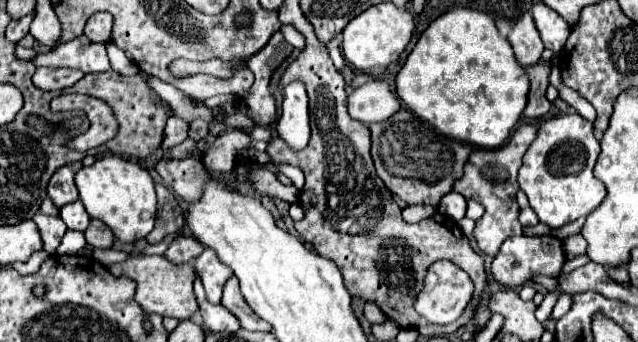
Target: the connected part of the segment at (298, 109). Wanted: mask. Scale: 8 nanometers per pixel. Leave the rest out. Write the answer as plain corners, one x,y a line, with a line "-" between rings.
294,81
284,89
282,117
278,119
276,131
292,149
304,149
310,139
308,121
308,95
304,83

